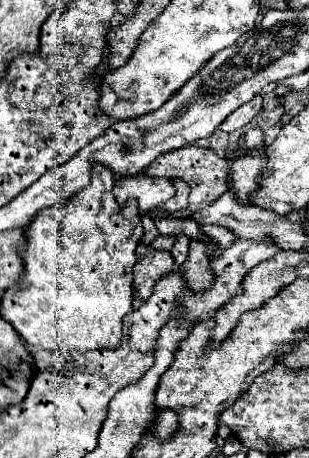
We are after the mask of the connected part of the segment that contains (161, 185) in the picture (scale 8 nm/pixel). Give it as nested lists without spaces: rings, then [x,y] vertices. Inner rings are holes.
[[[134,175],[134,177],[118,177],[114,183],[114,195],[118,203],[126,203],[128,197],[136,197],[140,211],[148,213],[158,205],[172,199],[176,193],[170,179],[164,177],[148,177],[148,175]]]

